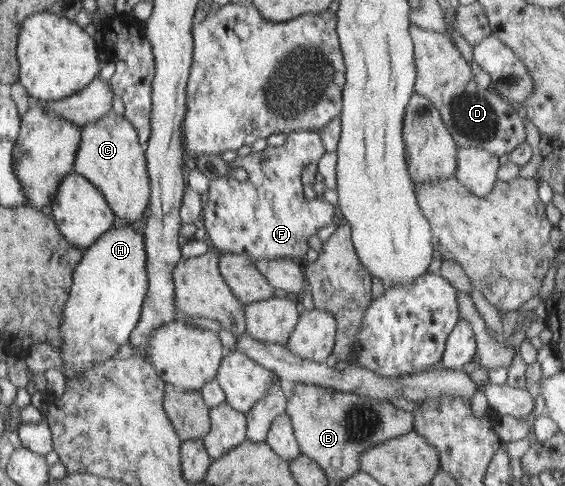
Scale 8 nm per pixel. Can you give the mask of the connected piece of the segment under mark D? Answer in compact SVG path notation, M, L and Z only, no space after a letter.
M415 24L409 31L416 53L415 93L427 99L432 108L441 114L443 124L452 132L459 147L481 148L499 156L509 154L513 148L523 144L525 130L521 118L517 116L518 108L499 98L499 93L492 87L479 83L472 64L447 35Z

